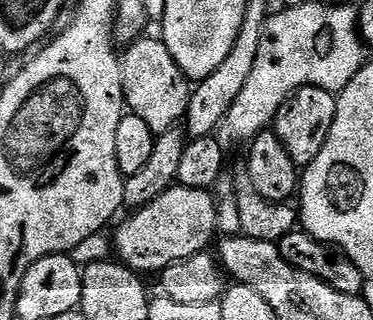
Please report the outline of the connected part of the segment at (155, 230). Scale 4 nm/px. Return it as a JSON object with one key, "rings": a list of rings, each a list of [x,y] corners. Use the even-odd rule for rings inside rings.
{"rings":[[[173,186],[143,208],[137,209],[118,228],[114,244],[118,247],[117,259],[128,268],[139,274],[146,272],[161,273],[169,264],[192,258],[198,252],[205,252],[211,246],[210,239],[218,228],[218,204],[210,197],[211,193],[204,188],[184,188]]]}

